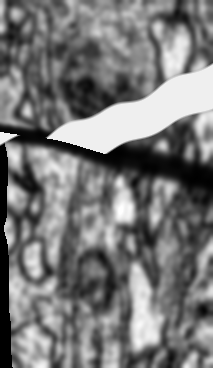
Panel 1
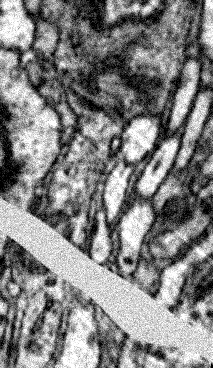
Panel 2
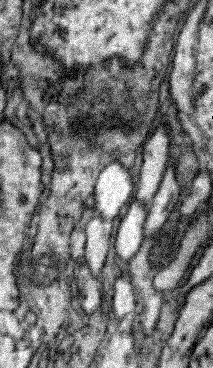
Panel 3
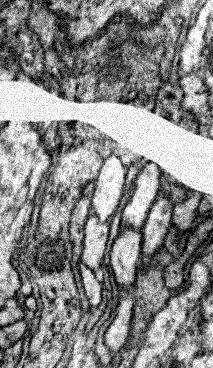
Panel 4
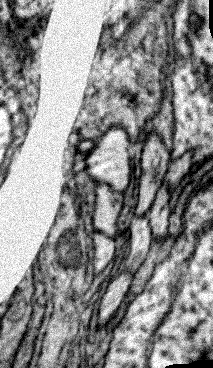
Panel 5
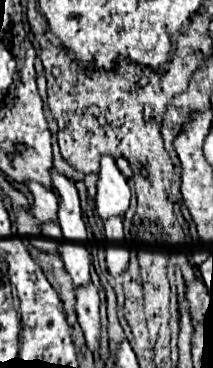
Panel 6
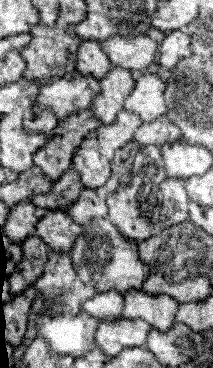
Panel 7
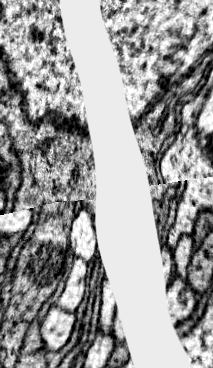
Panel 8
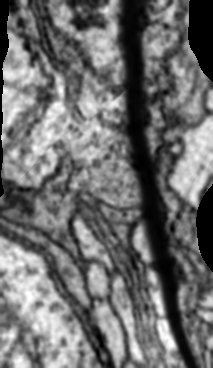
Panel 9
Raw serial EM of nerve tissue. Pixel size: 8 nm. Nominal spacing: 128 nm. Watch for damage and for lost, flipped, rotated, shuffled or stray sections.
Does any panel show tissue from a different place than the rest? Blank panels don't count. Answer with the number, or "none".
7

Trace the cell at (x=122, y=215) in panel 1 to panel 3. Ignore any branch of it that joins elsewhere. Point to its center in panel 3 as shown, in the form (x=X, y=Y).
(x=91, y=295)

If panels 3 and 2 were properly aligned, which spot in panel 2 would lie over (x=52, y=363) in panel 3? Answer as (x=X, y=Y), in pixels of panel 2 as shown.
(x=9, y=357)

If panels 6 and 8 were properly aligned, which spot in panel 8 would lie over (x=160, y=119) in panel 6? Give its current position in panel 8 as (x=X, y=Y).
(x=32, y=152)

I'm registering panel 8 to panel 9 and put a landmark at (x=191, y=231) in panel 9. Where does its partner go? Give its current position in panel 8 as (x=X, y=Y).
(x=0, y=223)

